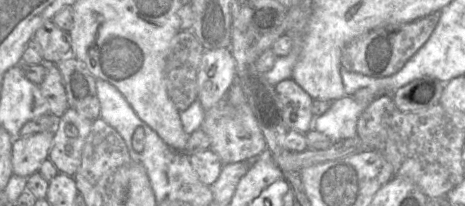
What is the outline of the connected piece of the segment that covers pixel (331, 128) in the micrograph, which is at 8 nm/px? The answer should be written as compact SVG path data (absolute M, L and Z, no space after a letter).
M352 96L333 101L332 106L313 121L313 128L334 142L357 136L358 119L372 101L358 102Z

